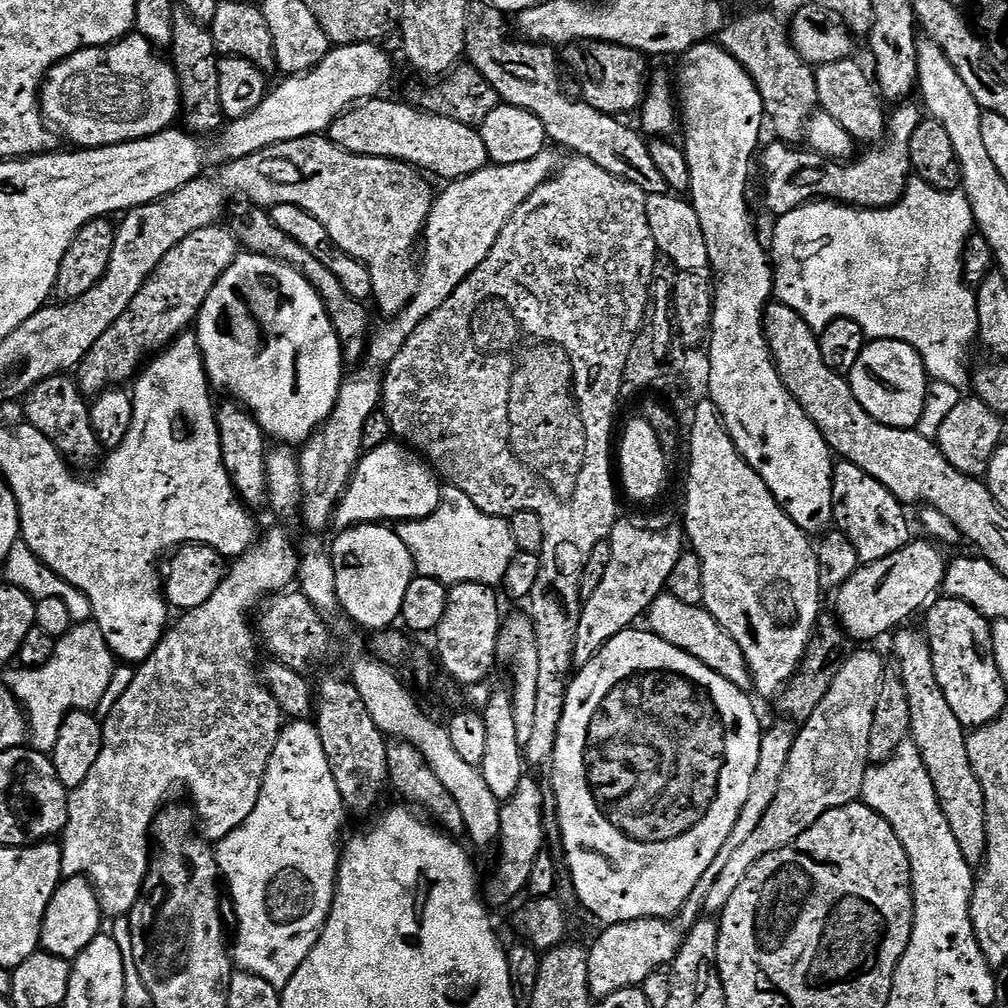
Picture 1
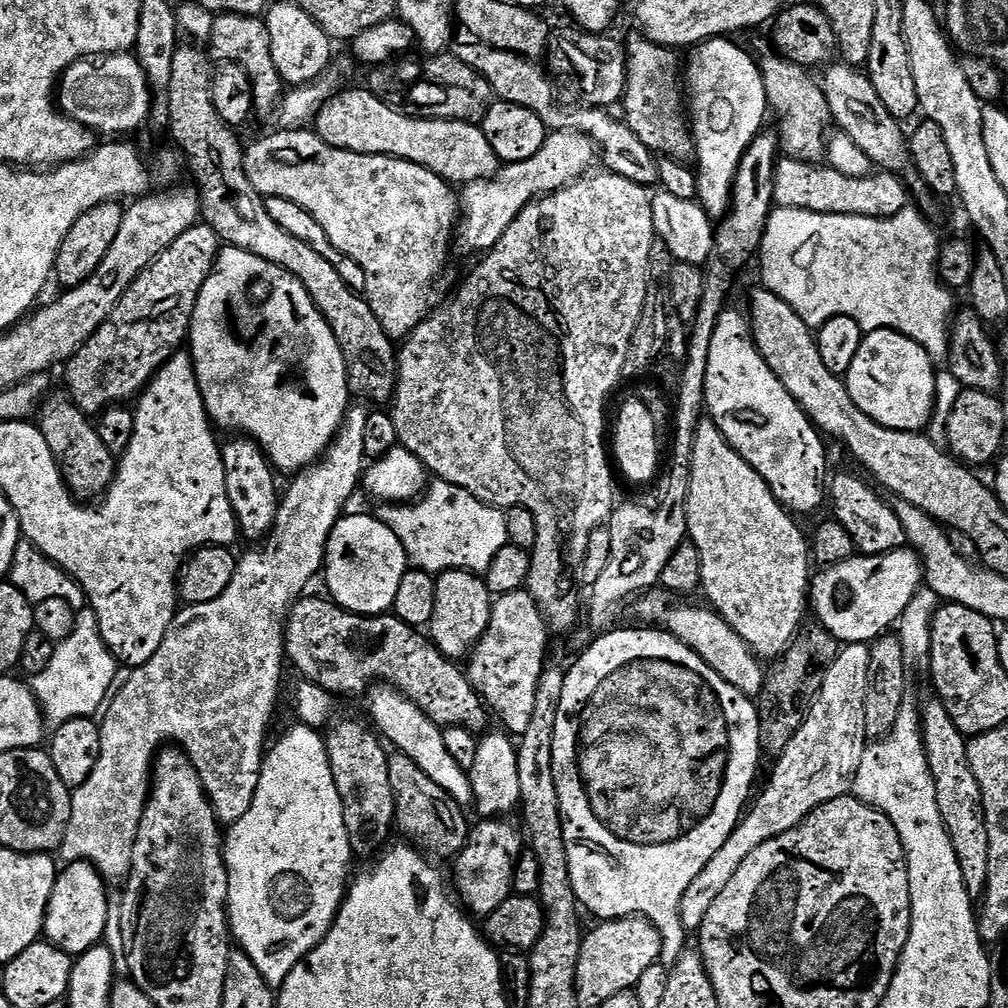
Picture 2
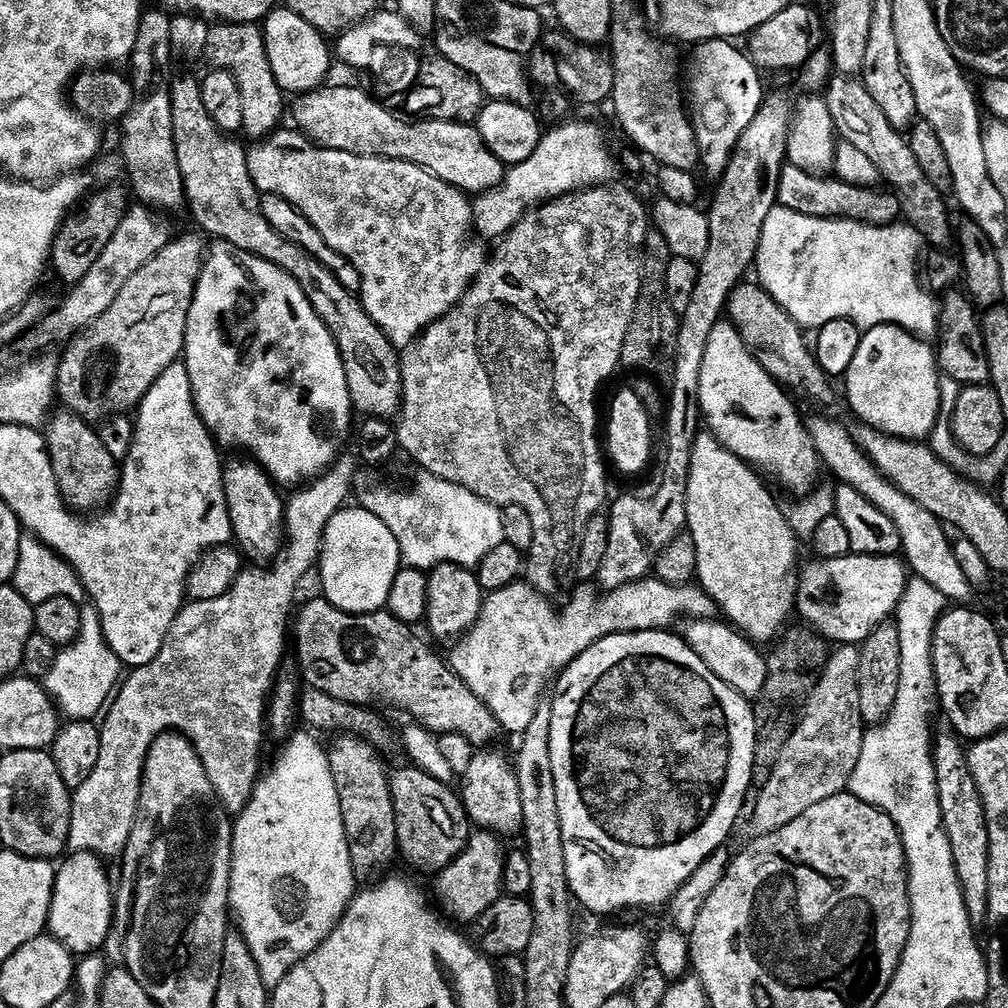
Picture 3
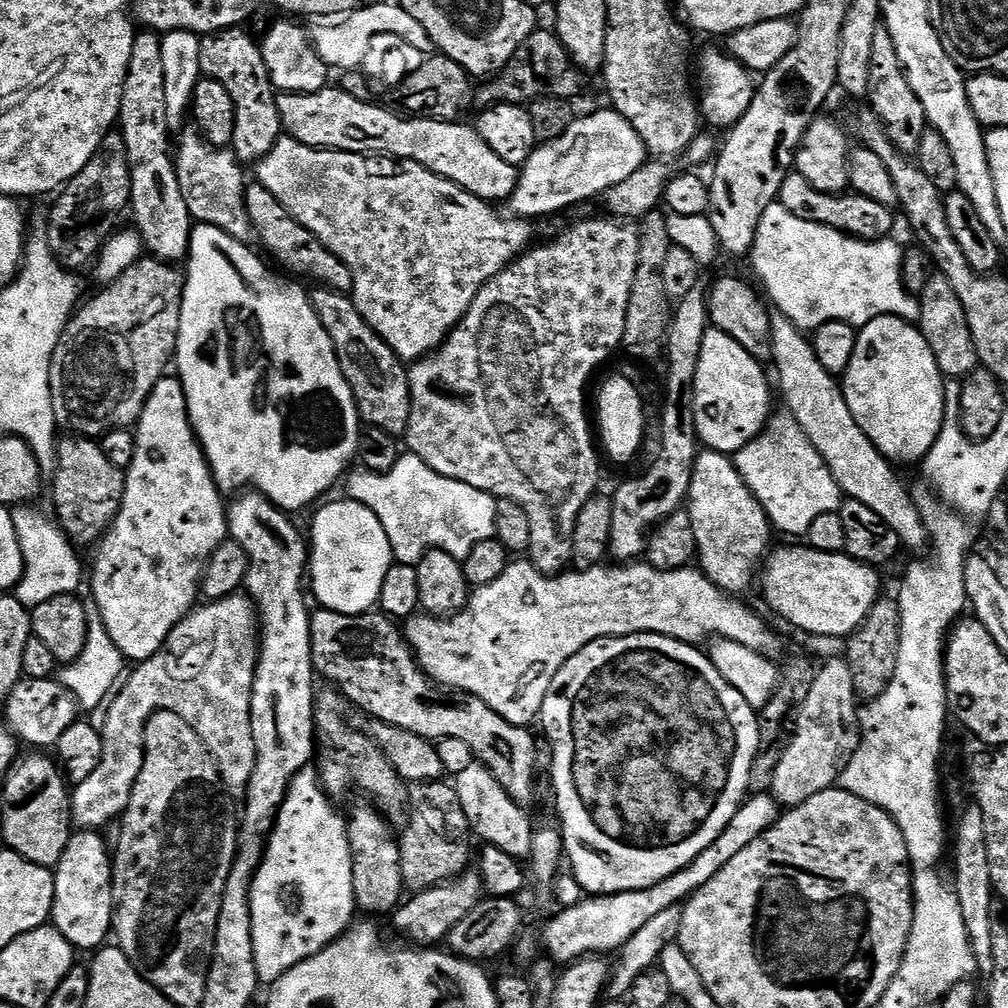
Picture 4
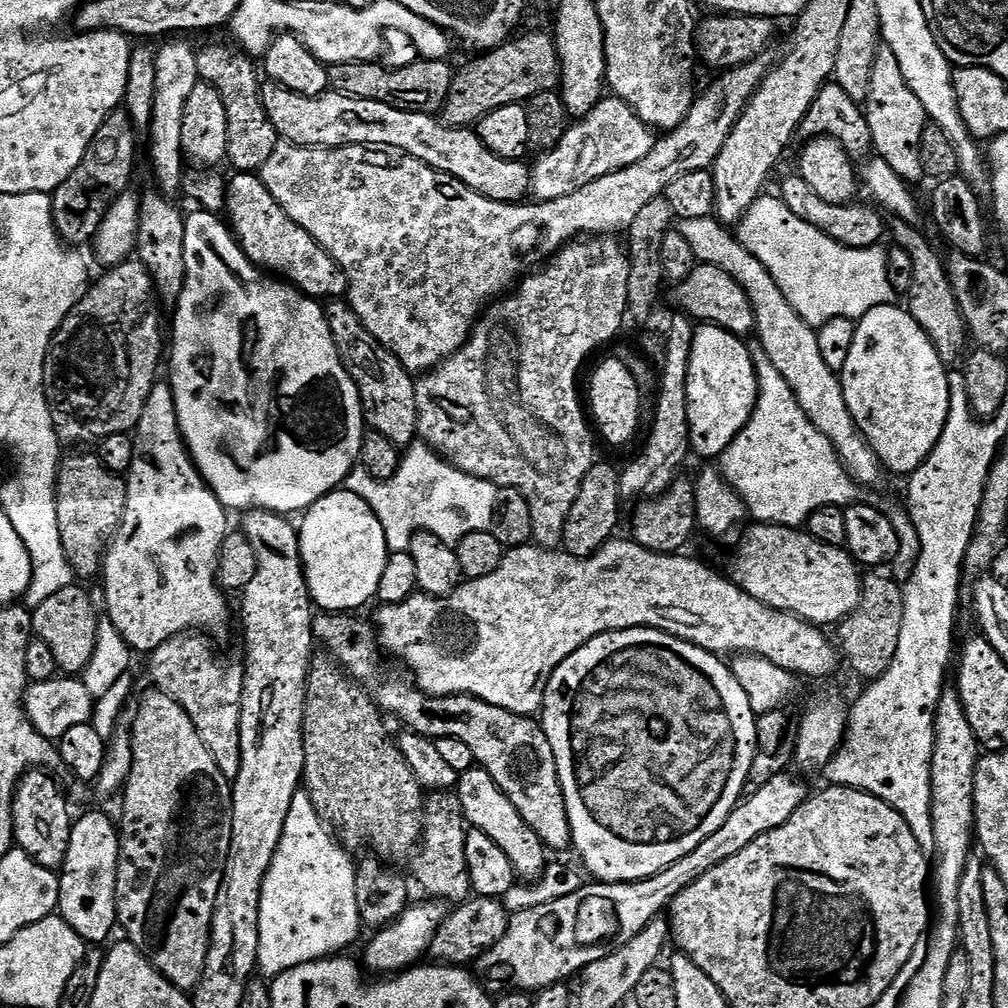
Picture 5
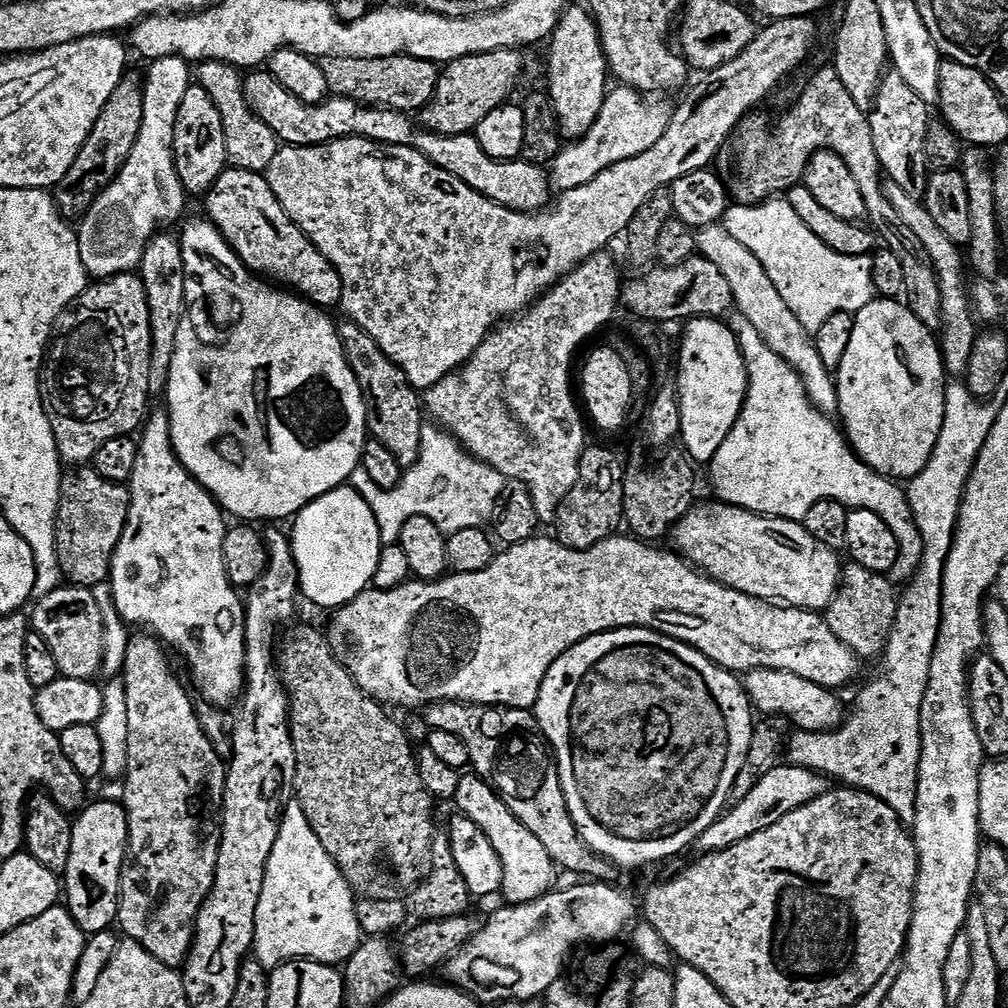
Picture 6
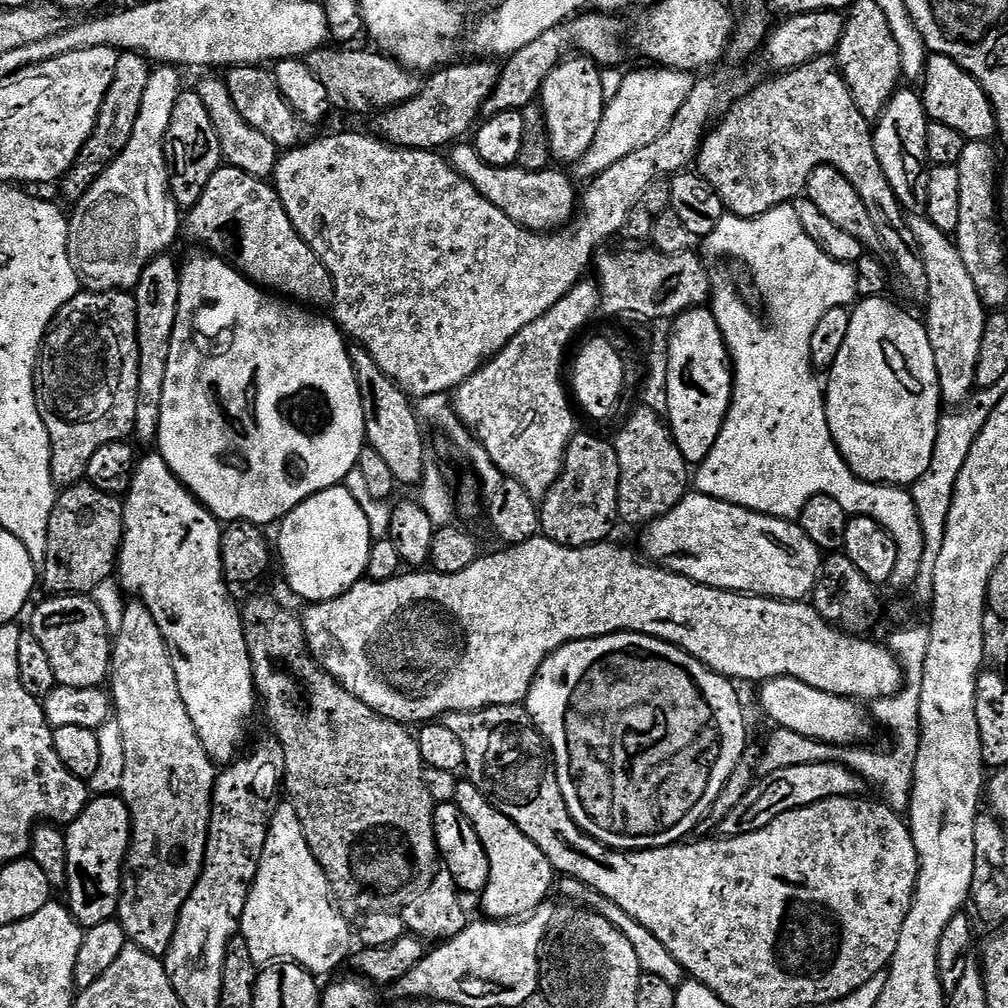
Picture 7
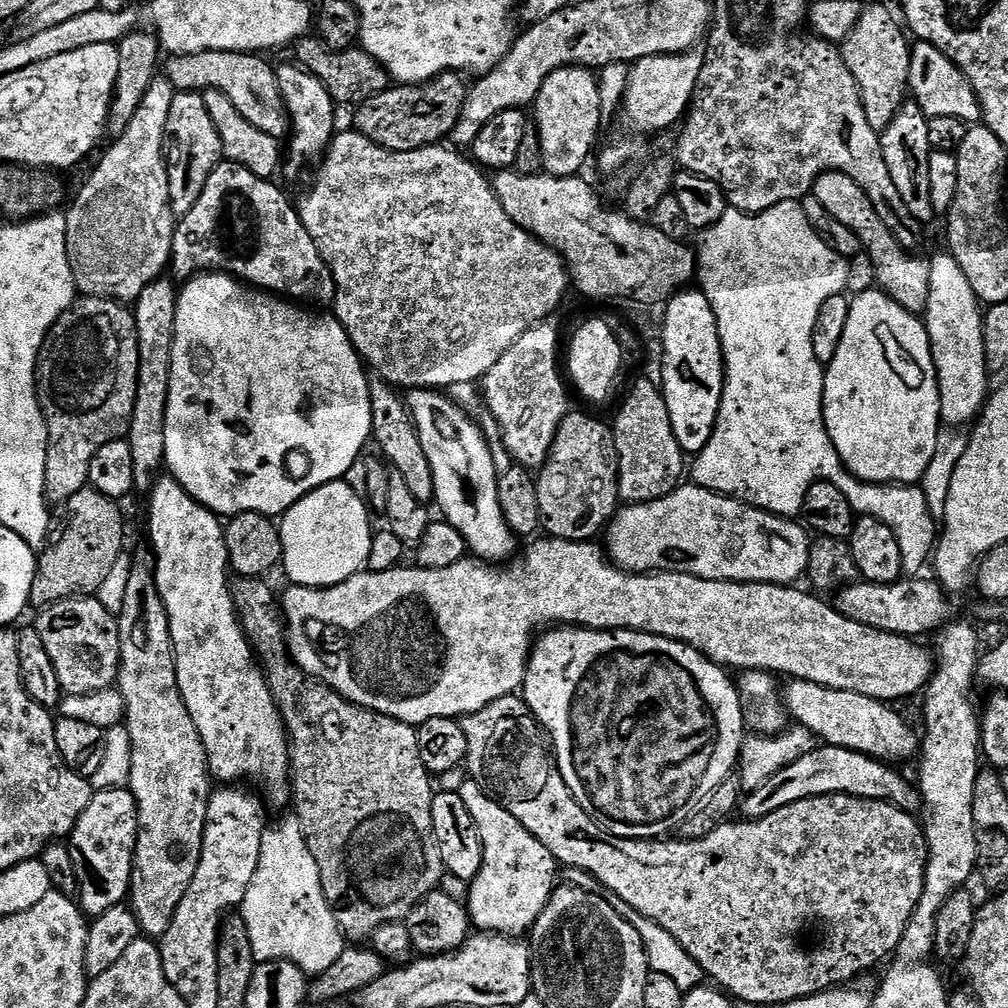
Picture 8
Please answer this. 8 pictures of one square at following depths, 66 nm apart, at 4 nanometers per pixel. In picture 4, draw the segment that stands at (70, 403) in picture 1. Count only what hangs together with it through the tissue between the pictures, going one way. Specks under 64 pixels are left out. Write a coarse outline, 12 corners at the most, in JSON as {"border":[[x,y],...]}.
{"border":[[93,437],[59,441],[55,519],[95,545],[120,513],[126,472]]}

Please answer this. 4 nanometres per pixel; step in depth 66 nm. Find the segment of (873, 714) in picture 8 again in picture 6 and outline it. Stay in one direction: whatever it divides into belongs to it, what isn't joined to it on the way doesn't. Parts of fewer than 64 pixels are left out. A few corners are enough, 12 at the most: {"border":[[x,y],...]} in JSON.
{"border":[[756,668],[742,683],[757,713],[801,732],[846,719],[833,689]]}

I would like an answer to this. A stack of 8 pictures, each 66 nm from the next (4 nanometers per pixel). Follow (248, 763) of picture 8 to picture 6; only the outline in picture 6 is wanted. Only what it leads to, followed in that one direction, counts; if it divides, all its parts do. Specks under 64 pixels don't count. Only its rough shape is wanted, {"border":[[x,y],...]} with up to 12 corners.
{"border":[[167,411],[143,421],[110,589],[188,659],[243,693],[246,604],[226,516]]}

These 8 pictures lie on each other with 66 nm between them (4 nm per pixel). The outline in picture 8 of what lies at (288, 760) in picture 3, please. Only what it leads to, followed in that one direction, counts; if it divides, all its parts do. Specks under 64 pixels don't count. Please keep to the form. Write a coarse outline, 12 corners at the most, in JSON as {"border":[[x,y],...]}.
{"border":[[295,818],[265,831],[242,908],[257,961],[305,974],[346,937]]}

